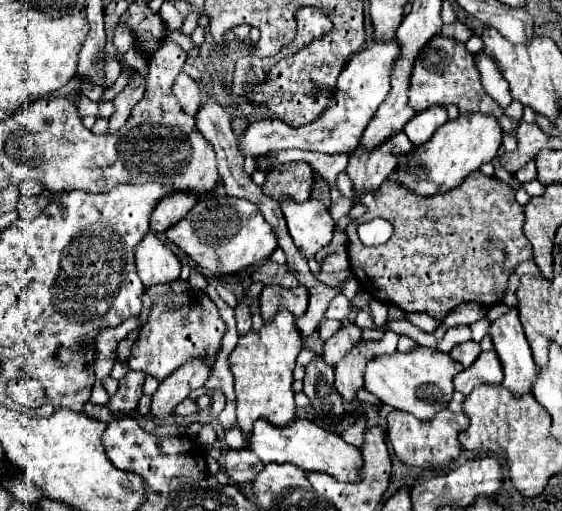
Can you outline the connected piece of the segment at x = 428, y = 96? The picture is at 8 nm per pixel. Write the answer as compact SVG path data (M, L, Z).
M435 36L417 56L415 68L411 74L411 92L409 92L409 106L415 112L423 112L429 106L449 106L455 104L461 114L469 112L489 112L495 118L501 118L503 108L487 96L481 86L479 72L473 64L473 54L467 52L465 44L455 42L451 38Z

